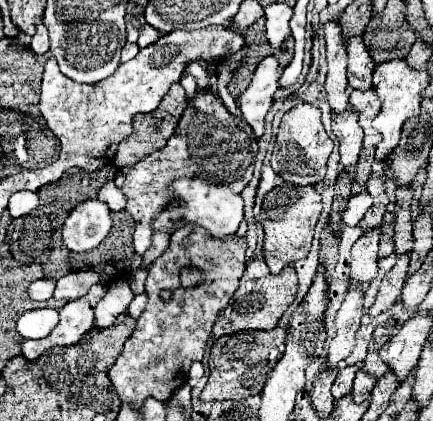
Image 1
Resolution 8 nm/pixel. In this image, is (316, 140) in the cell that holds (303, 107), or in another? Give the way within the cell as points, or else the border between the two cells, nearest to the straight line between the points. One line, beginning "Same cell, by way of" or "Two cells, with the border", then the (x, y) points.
Same cell, by way of (308, 125)

